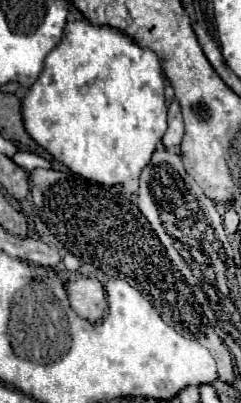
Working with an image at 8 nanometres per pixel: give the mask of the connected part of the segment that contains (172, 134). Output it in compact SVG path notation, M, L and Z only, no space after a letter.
M174 99L174 101L170 103L170 109L168 109L168 131L166 131L164 139L162 139L162 143L164 143L164 147L168 147L168 149L176 149L176 147L180 145L182 137L184 137L182 113L180 113L178 101Z

